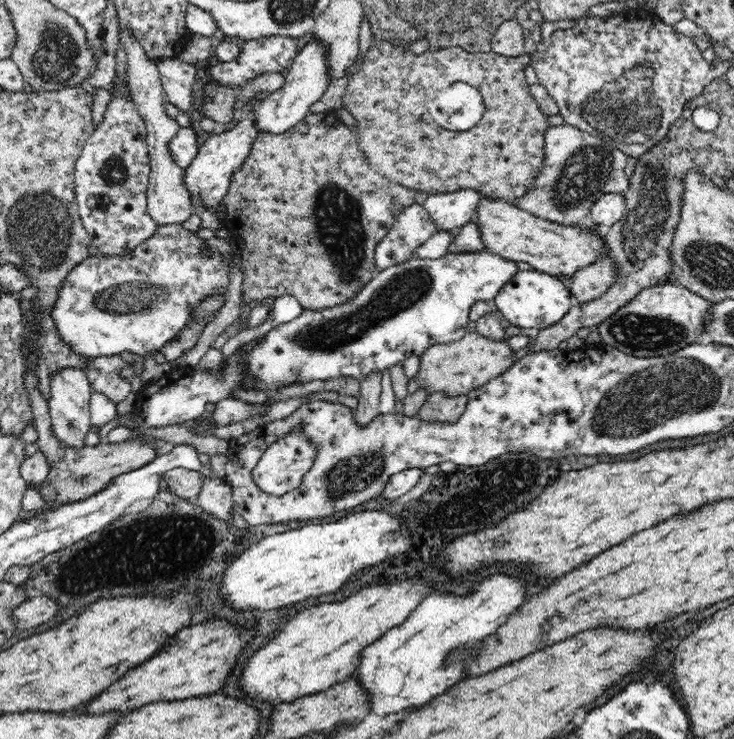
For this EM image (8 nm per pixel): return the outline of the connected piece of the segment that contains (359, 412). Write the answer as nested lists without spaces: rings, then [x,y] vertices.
[[[374,374],[361,382],[360,395],[358,396],[358,407],[352,410],[354,423],[357,428],[368,428],[371,422],[380,415],[380,398],[382,393],[383,374]]]

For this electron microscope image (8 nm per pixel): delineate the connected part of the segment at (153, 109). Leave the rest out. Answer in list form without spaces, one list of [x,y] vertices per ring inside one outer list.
[[[130,30],[120,31],[119,44],[128,52],[127,80],[133,101],[138,107],[140,116],[147,128],[146,142],[151,162],[151,174],[149,175],[149,187],[147,188],[147,209],[156,224],[182,224],[188,220],[194,212],[190,201],[190,192],[185,183],[185,170],[177,166],[172,160],[169,151],[169,142],[178,134],[179,126],[175,119],[167,114],[162,101],[163,84],[156,66],[156,62],[148,59],[142,47],[131,36]]]

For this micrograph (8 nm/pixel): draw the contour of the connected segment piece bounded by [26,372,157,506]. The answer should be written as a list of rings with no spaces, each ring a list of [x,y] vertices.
[[[33,372],[26,376],[26,387],[30,390],[30,403],[32,403],[33,409],[33,422],[38,431],[39,450],[44,453],[48,465],[50,465],[46,480],[42,482],[38,490],[45,503],[57,503],[58,506],[64,506],[88,500],[97,492],[104,490],[116,477],[138,470],[156,458],[154,447],[136,438],[130,438],[130,440],[120,443],[100,443],[93,447],[84,445],[81,449],[66,447],[54,435],[49,407],[38,391]]]

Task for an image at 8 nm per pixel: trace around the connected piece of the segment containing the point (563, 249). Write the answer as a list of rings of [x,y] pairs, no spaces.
[[[484,198],[478,205],[474,216],[478,223],[479,231],[481,232],[482,240],[485,248],[493,254],[499,255],[503,259],[516,262],[527,262],[533,269],[545,272],[549,275],[563,275],[568,278],[573,278],[574,273],[581,268],[590,266],[596,261],[603,259],[608,255],[608,246],[602,231],[596,228],[582,228],[577,224],[566,225],[546,220],[542,217],[534,216],[528,211],[522,210],[512,202],[503,201],[488,201]]]

